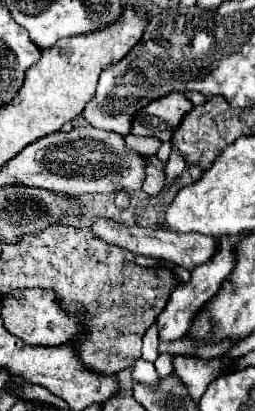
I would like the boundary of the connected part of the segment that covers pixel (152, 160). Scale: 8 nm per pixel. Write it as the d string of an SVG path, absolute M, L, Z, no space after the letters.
M150 156L148 158L148 170L146 170L146 180L144 180L144 186L142 190L150 196L158 196L164 188L164 172L162 172L162 162L156 158L156 156Z

